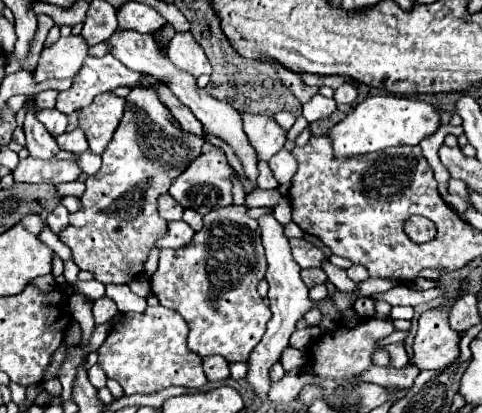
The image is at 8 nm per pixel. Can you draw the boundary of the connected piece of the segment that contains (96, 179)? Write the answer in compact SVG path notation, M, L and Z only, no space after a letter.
M134 87L126 97L124 117L102 153L102 167L94 177L86 181L86 191L80 197L80 211L70 215L68 227L60 231L60 241L70 247L72 261L90 271L100 283L130 283L134 275L142 273L142 263L148 257L154 243L166 233L166 221L158 215L158 197L168 193L172 181L186 171L186 167L200 155L204 139L198 135L180 131L180 125L170 111L158 101L156 93L146 87Z

